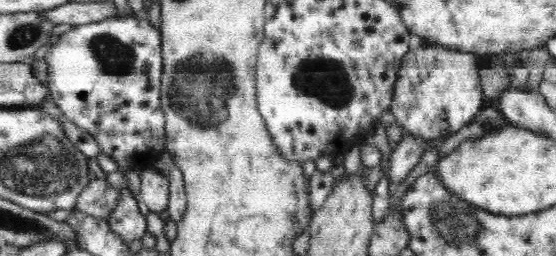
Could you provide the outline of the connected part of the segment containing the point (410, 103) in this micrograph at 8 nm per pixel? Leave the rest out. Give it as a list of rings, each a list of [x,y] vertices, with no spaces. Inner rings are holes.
[[[419,43],[403,56],[399,76],[396,78],[390,112],[415,137],[433,141],[443,132],[457,132],[483,106],[480,67],[475,53],[447,49],[439,45],[421,46]]]

